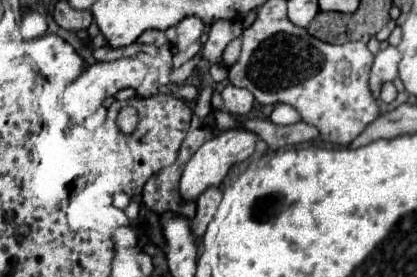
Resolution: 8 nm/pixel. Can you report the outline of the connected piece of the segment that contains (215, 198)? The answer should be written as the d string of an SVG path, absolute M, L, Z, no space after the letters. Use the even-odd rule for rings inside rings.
M212 186L204 194L200 194L200 198L196 202L198 204L198 212L196 212L196 218L192 220L192 234L196 238L202 238L204 236L210 220L214 218L216 210L220 206L220 202L222 202L222 192L216 186Z

